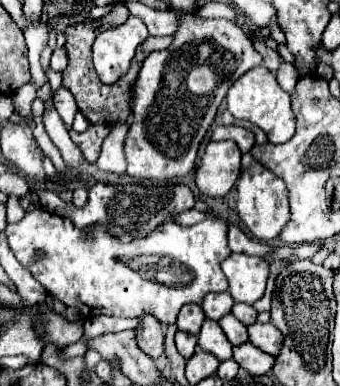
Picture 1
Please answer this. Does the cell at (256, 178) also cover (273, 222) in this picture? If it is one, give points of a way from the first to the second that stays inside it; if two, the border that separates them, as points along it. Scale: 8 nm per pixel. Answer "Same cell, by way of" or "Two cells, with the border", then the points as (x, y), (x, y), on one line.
Same cell, by way of (268, 190), (272, 222)

